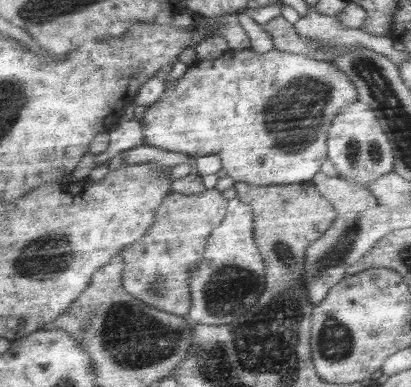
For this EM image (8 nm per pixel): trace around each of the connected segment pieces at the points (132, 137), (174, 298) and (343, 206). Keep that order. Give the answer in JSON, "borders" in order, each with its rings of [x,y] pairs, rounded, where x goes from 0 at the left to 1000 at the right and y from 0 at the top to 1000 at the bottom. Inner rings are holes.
{"borders":[[[[299,310],[275,328],[263,344],[265,380],[253,395],[238,398],[238,424],[255,416],[273,416],[292,395],[302,395],[326,382],[358,372],[353,326],[331,315]]],[[[504,488],[491,501],[418,499],[384,543],[384,568],[343,623],[307,636],[294,659],[307,674],[304,742],[326,765],[355,778],[363,788],[404,806],[460,817],[470,796],[470,721],[477,698],[499,672],[501,646],[523,594],[557,550],[557,512],[535,491]]],[[[774,444],[754,468],[832,553],[861,545],[878,550],[927,530],[895,488],[854,481],[827,457],[800,457]]]]}

